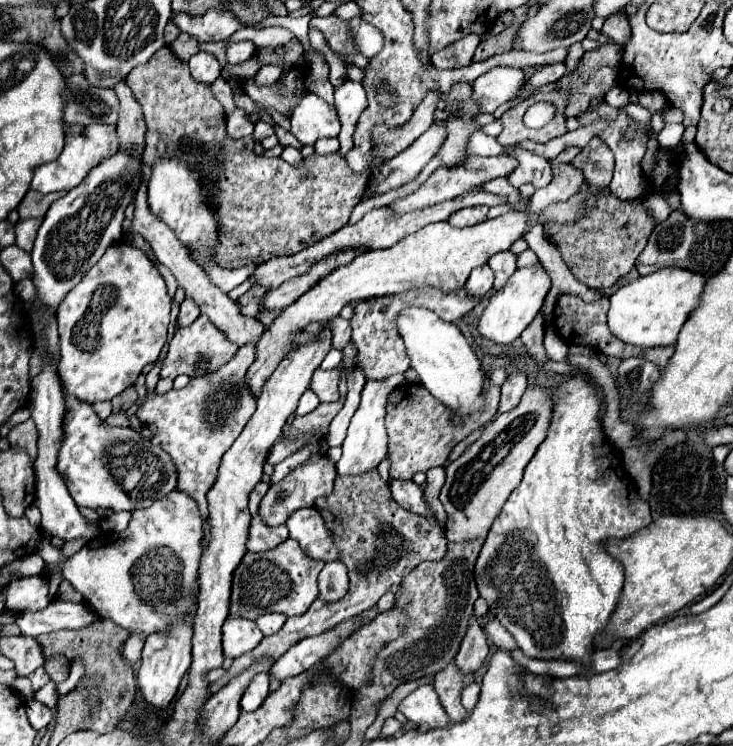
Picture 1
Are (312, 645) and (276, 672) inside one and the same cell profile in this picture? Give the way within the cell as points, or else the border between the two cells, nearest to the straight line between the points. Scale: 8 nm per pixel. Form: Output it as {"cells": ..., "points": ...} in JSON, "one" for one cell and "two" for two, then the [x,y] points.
{"cells":"one","points":[[290,657]]}

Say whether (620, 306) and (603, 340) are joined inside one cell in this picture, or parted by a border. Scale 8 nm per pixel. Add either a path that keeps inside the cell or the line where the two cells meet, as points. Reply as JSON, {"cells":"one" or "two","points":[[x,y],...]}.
{"cells":"two","points":[[609,296],[610,307],[607,315],[607,325],[611,333],[619,341],[643,349],[674,346]]}

